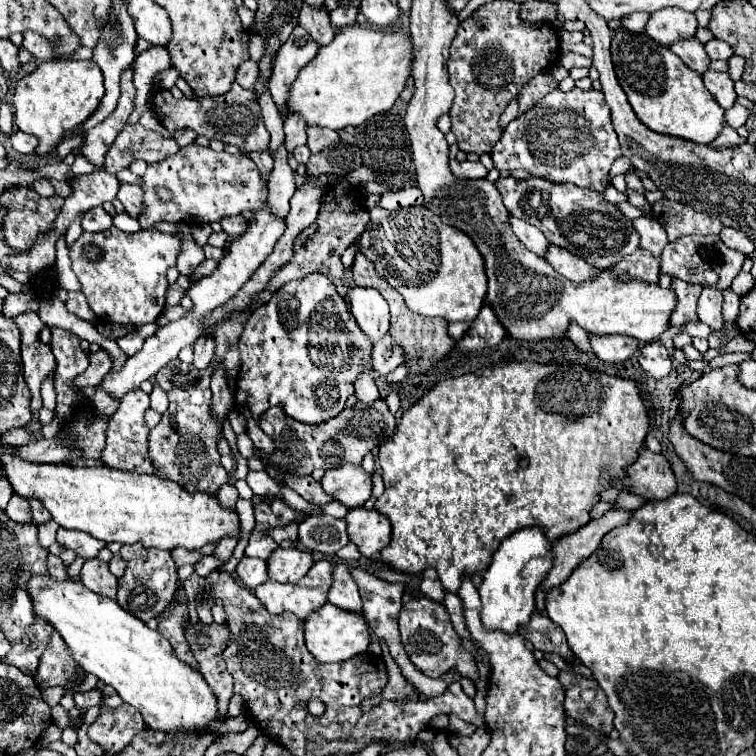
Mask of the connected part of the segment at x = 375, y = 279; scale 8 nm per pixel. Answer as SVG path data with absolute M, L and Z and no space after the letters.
M362 254L356 256L356 262L354 262L354 266L352 266L352 274L354 274L354 282L356 282L358 286L372 286L372 288L376 288L376 290L386 298L386 302L390 304L390 314L392 314L390 334L394 336L396 344L402 346L402 350L404 350L404 354L406 354L406 362L410 364L410 372L428 370L432 364L440 362L442 358L446 358L446 356L454 350L456 342L450 340L450 336L448 336L448 332L446 332L448 322L446 322L444 318L428 318L428 316L418 316L418 314L414 314L414 312L410 312L410 310L406 308L402 296L400 296L394 288L390 288L386 280L382 280L382 278L378 276L378 272L374 270L372 262L366 260L366 256L362 256Z

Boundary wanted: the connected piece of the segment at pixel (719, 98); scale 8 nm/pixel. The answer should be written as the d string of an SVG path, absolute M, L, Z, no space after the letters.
M706 70L702 76L706 88L714 94L716 102L720 106L734 106L736 100L736 90L734 90L734 80L726 72L712 72Z

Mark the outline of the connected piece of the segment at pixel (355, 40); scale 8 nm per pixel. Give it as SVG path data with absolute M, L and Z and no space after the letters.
M346 26L336 38L322 46L314 60L310 60L290 86L288 102L284 104L286 116L300 114L306 120L306 126L322 126L330 130L342 130L346 126L360 126L372 116L386 112L394 106L398 94L402 92L408 76L412 74L412 42L410 34L404 30L378 30L362 26Z

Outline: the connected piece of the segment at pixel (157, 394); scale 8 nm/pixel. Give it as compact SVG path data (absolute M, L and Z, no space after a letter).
M154 386L152 394L150 394L150 408L156 410L158 414L162 414L168 408L168 398L160 386Z

